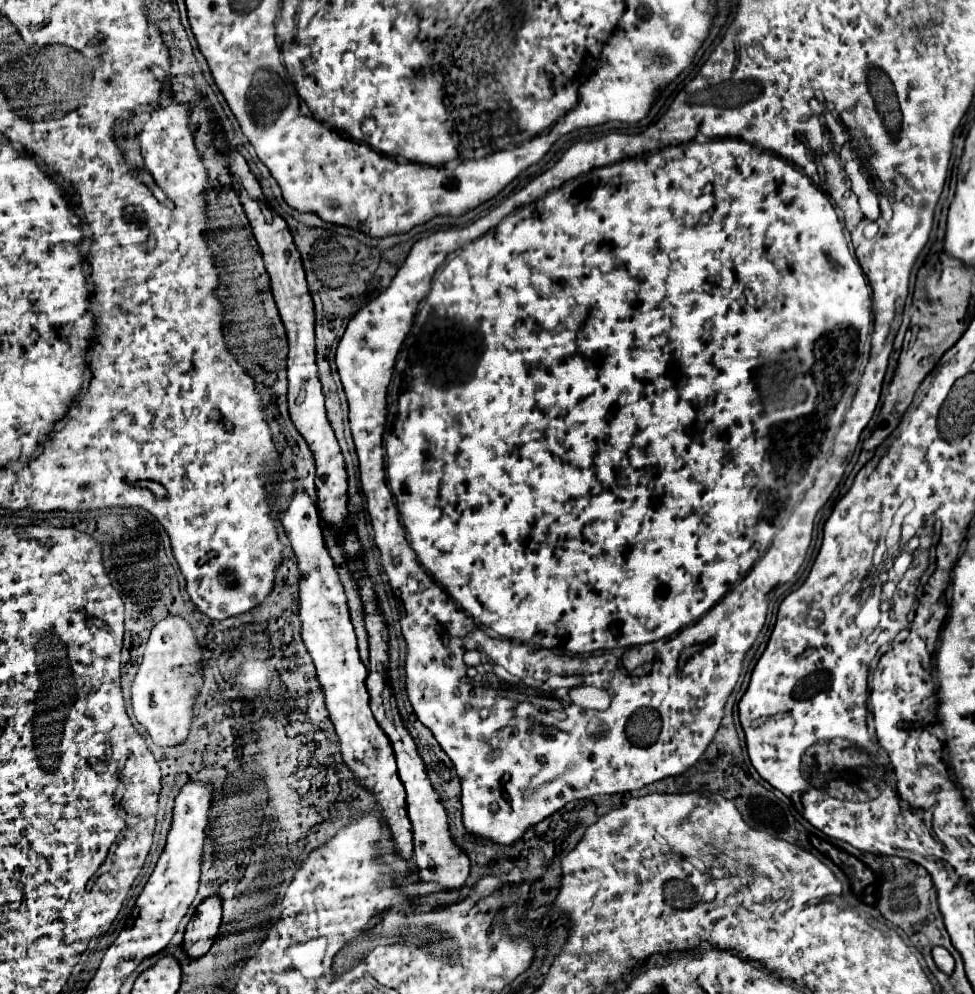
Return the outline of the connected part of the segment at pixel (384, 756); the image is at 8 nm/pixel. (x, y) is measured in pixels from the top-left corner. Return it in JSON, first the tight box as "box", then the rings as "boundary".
{"box":[281,488,413,860],"boundary":[[[301,488],[293,494],[289,508],[281,512],[281,522],[295,550],[299,572],[301,572],[301,580],[299,580],[299,608],[301,608],[299,618],[303,624],[301,636],[315,662],[317,678],[325,692],[327,710],[331,714],[331,720],[339,736],[341,754],[345,758],[345,764],[351,766],[351,772],[355,774],[355,778],[375,794],[377,802],[383,808],[387,824],[393,832],[397,854],[409,860],[413,856],[413,828],[407,816],[405,788],[397,774],[391,742],[387,740],[387,734],[379,728],[369,708],[369,692],[365,686],[367,668],[359,660],[357,638],[355,638],[353,624],[349,620],[347,596],[337,576],[337,570],[333,566],[333,560],[325,548],[317,506]]]}

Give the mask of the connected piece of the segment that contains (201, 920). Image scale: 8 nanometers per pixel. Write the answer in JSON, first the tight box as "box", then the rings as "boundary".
{"box":[183,896,223,960],"boundary":[[[209,896],[197,906],[185,930],[183,950],[187,956],[195,960],[209,952],[209,948],[215,942],[213,938],[217,938],[217,930],[221,926],[221,912],[223,912],[223,906],[219,896]]]}

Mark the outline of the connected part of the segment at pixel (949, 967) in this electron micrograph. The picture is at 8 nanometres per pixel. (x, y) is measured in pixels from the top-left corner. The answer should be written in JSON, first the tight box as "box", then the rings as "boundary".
{"box":[931,946,955,976],"boundary":[[[935,946],[935,948],[931,950],[931,956],[933,956],[933,960],[935,960],[935,964],[937,964],[937,968],[939,968],[941,972],[945,972],[947,976],[951,976],[951,974],[953,974],[955,962],[953,962],[951,954],[949,954],[943,946]]]}

